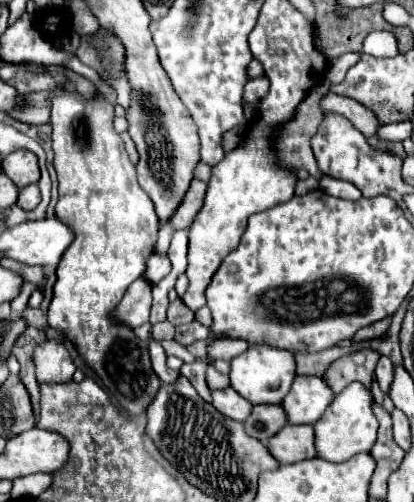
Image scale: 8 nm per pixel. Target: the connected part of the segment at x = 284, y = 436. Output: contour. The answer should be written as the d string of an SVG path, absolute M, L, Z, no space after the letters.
M286 425L272 441L268 441L268 451L278 463L298 463L316 457L314 449L314 427L312 425Z

